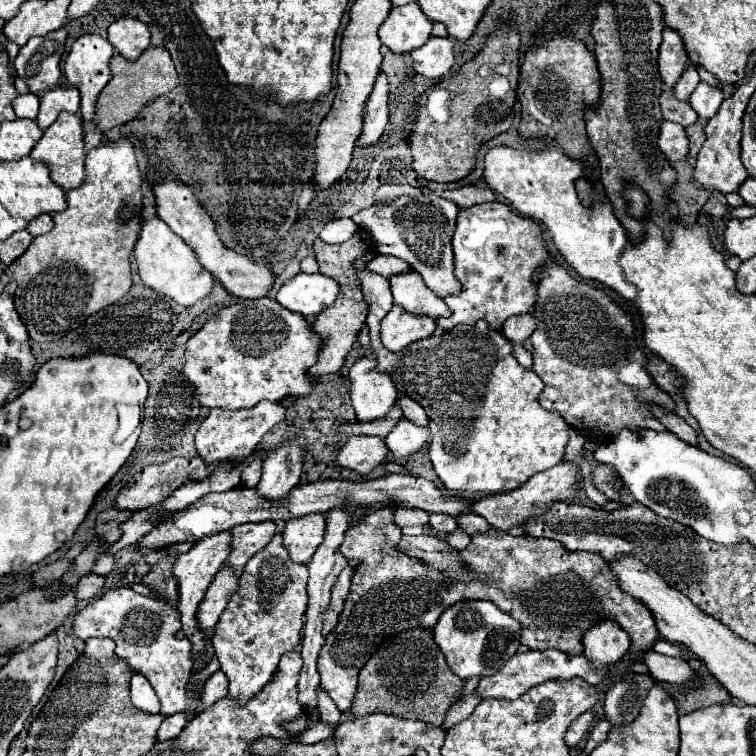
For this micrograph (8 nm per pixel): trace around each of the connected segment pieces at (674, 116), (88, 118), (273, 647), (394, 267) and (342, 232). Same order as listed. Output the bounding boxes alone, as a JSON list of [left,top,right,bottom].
[[661,88,699,126],[65,34,115,148],[211,532,307,704],[367,254,409,276],[319,218,357,244]]

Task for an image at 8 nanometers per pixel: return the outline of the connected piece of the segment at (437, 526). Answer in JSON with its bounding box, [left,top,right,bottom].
[429,514,457,536]

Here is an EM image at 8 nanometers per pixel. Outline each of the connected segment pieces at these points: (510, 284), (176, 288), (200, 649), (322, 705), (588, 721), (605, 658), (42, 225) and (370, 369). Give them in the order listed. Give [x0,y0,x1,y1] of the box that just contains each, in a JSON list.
[[435,202,551,330],[135,218,213,306],[173,532,231,666],[317,688,341,728],[565,712,595,746],[583,620,629,666],[27,214,53,236],[349,356,397,422]]

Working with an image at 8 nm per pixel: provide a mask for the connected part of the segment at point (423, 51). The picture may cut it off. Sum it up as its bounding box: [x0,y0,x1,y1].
[411,36,453,78]

